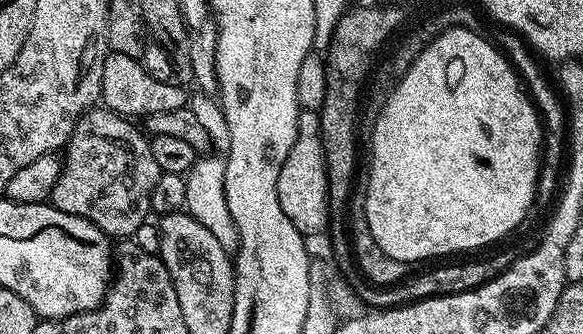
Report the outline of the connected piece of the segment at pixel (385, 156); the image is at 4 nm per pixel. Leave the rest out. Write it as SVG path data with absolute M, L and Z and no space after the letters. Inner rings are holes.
M453 26L451 30L443 30L436 35L401 75L398 87L387 96L386 103L374 122L374 131L370 134L370 175L366 178L364 191L366 219L376 244L380 244L380 248L384 248L384 252L388 252L392 260L413 264L422 262L425 258L438 260L459 252L481 251L486 248L482 246L488 245L489 242L498 242L505 234L512 233L525 220L530 205L535 205L540 155L544 150L544 131L538 111L535 110L534 103L530 101L530 95L526 93L518 75L514 73L514 67L510 65L507 55L501 49L498 51L488 39L481 38L476 31L477 29L465 26Z

